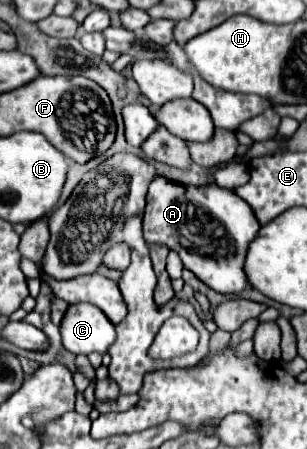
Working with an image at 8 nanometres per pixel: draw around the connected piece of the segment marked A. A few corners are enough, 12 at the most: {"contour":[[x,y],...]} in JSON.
{"contour":[[150,184],[146,242],[216,292],[248,286],[260,224],[234,190]]}

